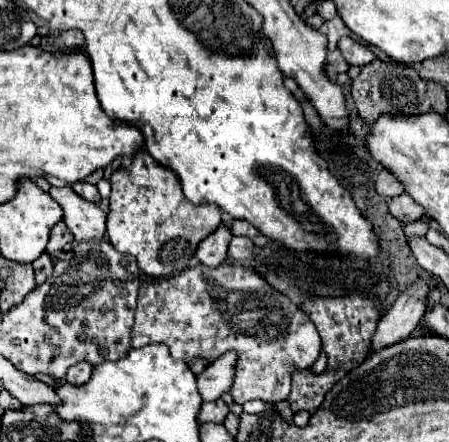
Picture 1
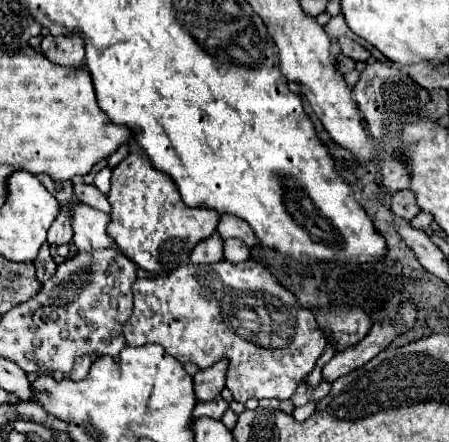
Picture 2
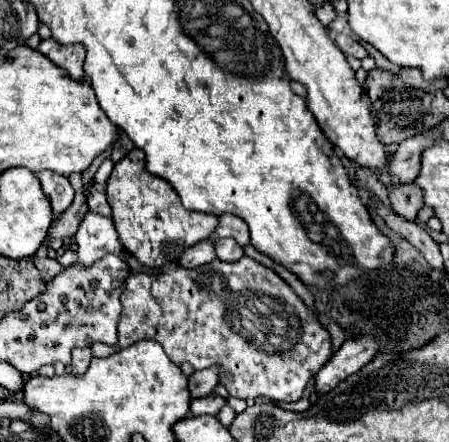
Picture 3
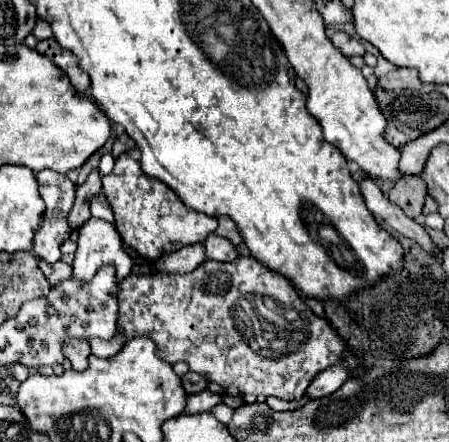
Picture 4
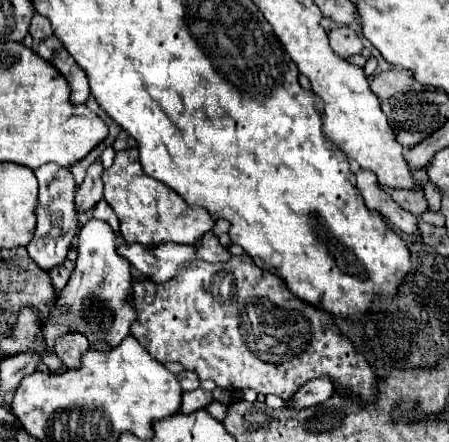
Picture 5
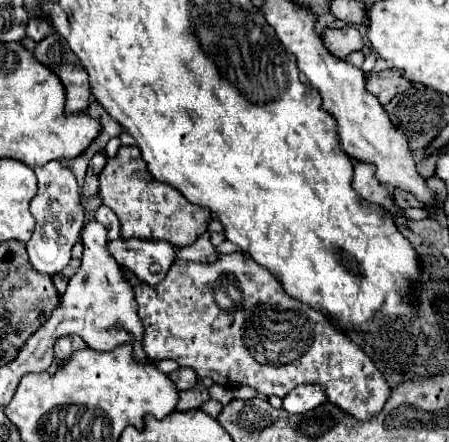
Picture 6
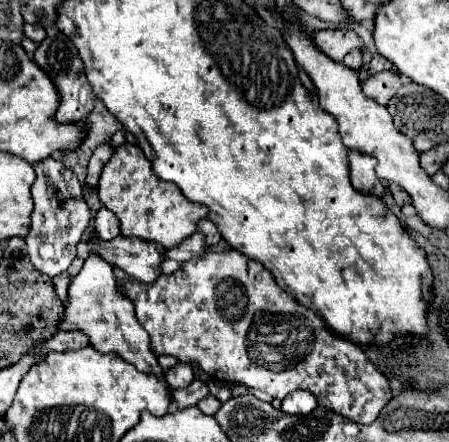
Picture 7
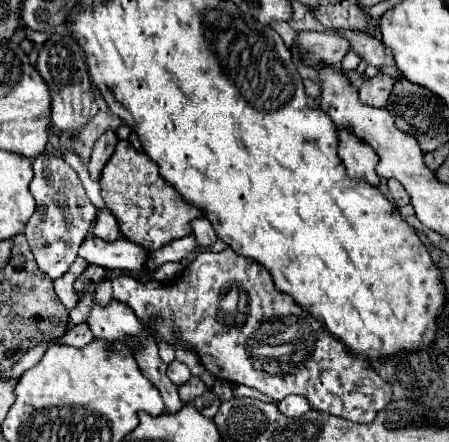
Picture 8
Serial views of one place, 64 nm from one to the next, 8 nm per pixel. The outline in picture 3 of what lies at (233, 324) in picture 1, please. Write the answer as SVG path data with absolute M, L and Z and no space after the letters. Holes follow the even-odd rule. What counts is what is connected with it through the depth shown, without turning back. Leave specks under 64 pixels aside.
M244 256L238 262L214 260L200 268L178 268L158 274L130 274L122 294L122 316L118 322L116 348L92 344L92 356L110 356L140 340L156 340L176 364L190 362L196 370L220 366L220 382L234 398L266 396L282 402L298 402L308 380L330 360L330 334L314 312L294 294L294 290L270 268Z

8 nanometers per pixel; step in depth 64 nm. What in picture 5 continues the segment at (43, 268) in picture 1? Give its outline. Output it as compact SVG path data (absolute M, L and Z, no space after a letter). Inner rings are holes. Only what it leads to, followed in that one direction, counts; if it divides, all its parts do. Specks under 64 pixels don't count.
M64 260L64 264L60 264L60 268L56 268L56 270L52 268L52 272L48 272L50 278L52 278L52 284L54 284L54 290L56 290L56 292L64 290L64 286L66 286L68 280L70 280L72 270L74 270L74 262Z

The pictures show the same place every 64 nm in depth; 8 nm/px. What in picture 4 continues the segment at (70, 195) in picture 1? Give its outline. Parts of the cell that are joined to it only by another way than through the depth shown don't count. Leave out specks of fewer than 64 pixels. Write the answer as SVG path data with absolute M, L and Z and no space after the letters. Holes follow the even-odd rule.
M88 218L78 230L78 250L74 260L74 276L80 280L92 280L94 274L108 264L116 266L116 278L122 282L132 270L132 258L128 256L120 234L114 224Z

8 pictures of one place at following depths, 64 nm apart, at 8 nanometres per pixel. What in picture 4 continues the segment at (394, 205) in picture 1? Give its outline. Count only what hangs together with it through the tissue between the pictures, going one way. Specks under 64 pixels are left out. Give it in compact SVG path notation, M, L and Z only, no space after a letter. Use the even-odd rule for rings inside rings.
M402 176L388 192L388 200L400 206L408 218L420 218L426 200L426 184L420 176Z

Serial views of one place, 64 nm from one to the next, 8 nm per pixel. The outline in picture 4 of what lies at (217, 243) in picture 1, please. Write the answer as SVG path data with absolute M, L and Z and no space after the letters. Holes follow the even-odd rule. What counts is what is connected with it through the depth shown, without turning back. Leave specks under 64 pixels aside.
M192 244L192 246L184 246L178 252L160 258L160 262L156 264L158 270L164 272L178 272L178 274L186 274L192 272L194 268L198 268L202 262L206 260L204 254L204 244Z

